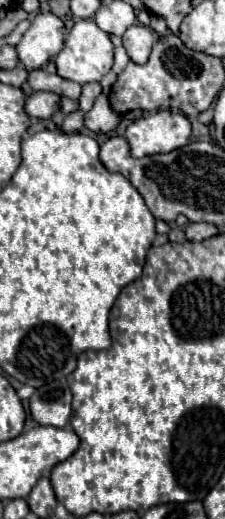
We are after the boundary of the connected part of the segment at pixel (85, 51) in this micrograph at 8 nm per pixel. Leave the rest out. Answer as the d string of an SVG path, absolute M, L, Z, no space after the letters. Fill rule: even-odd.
M84 19L84 21L78 21L70 29L66 45L56 55L54 63L56 63L56 73L62 79L70 79L70 81L76 81L80 85L86 85L86 83L92 83L92 81L100 81L112 69L114 45L112 45L108 33L104 33L100 27L96 27L96 23L92 19Z

